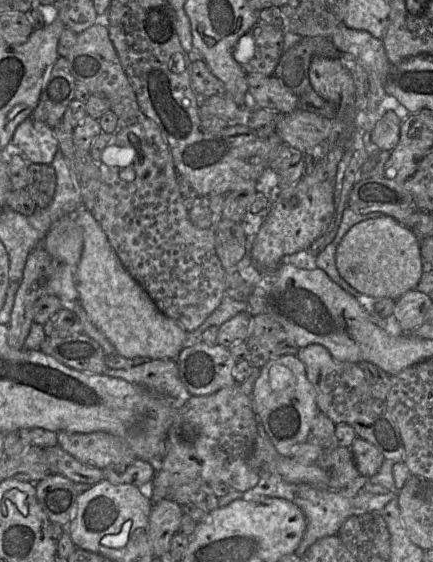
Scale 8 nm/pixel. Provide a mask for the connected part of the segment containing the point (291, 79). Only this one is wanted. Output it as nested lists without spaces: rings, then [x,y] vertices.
[[[302,37],[298,43],[283,53],[276,67],[274,76],[296,96],[300,109],[304,109],[324,118],[333,119],[336,116],[335,106],[322,98],[313,89],[310,83],[309,67],[314,56],[339,59],[342,53],[334,45],[330,37]]]

